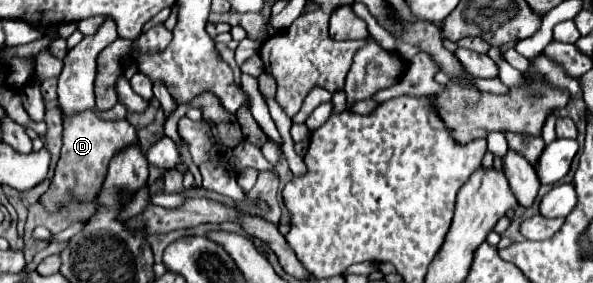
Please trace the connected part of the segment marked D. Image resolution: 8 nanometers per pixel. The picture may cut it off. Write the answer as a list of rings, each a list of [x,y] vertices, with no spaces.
[[[86,110],[72,116],[62,114],[62,126],[62,150],[56,164],[56,174],[48,192],[42,196],[42,204],[50,212],[56,212],[54,204],[64,202],[70,196],[92,198],[106,178],[108,160],[114,156],[114,152],[124,146],[136,144],[138,140],[136,130],[128,120],[102,120],[96,116],[96,110]]]

